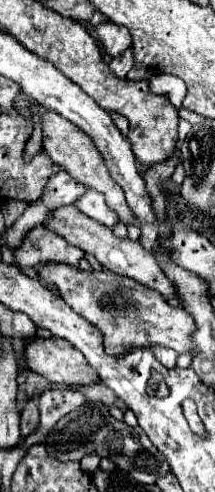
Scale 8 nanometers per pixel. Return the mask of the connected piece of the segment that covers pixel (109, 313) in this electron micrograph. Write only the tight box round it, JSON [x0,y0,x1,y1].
[40,265,196,357]

